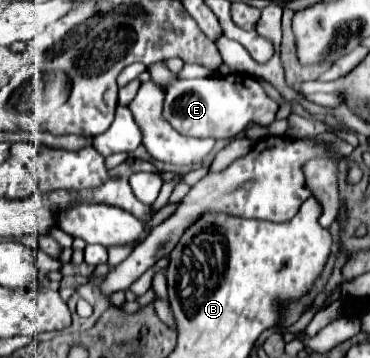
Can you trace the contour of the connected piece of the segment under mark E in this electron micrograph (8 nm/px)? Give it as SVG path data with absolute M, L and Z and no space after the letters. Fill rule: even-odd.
M148 67L154 81L168 83L164 117L168 123L186 137L214 137L230 139L236 137L248 123L270 125L276 119L280 105L272 101L256 79L246 75L228 77L206 77L206 79L176 79L166 67Z

